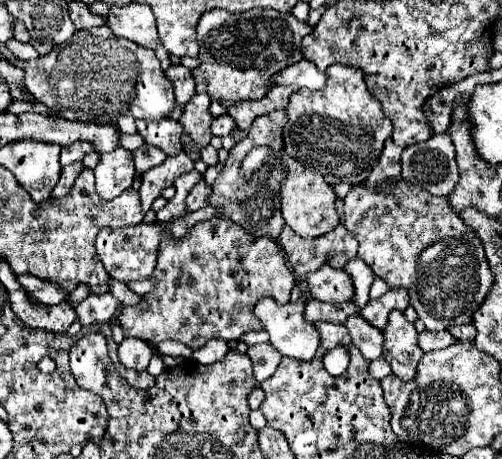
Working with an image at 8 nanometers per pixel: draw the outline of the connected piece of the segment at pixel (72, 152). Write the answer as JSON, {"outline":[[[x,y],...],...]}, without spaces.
{"outline":[[[77,141],[77,143],[69,145],[69,147],[61,147],[61,159],[59,161],[61,161],[61,165],[69,165],[69,163],[73,163],[77,159],[83,159],[91,151],[95,151],[91,143]]]}

